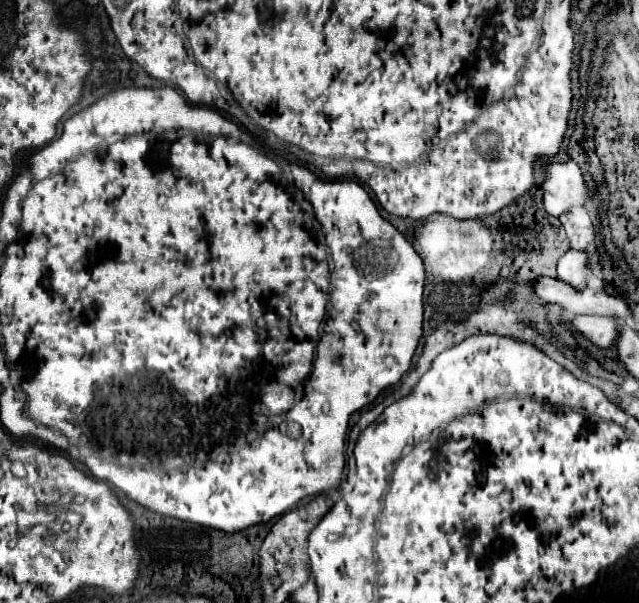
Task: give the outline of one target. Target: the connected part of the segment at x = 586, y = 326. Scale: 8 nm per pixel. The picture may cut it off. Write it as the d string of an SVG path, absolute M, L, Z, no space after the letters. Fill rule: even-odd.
M576 316L574 328L582 334L586 334L594 344L600 348L612 348L618 342L620 336L620 324L614 318L602 318L602 316Z

